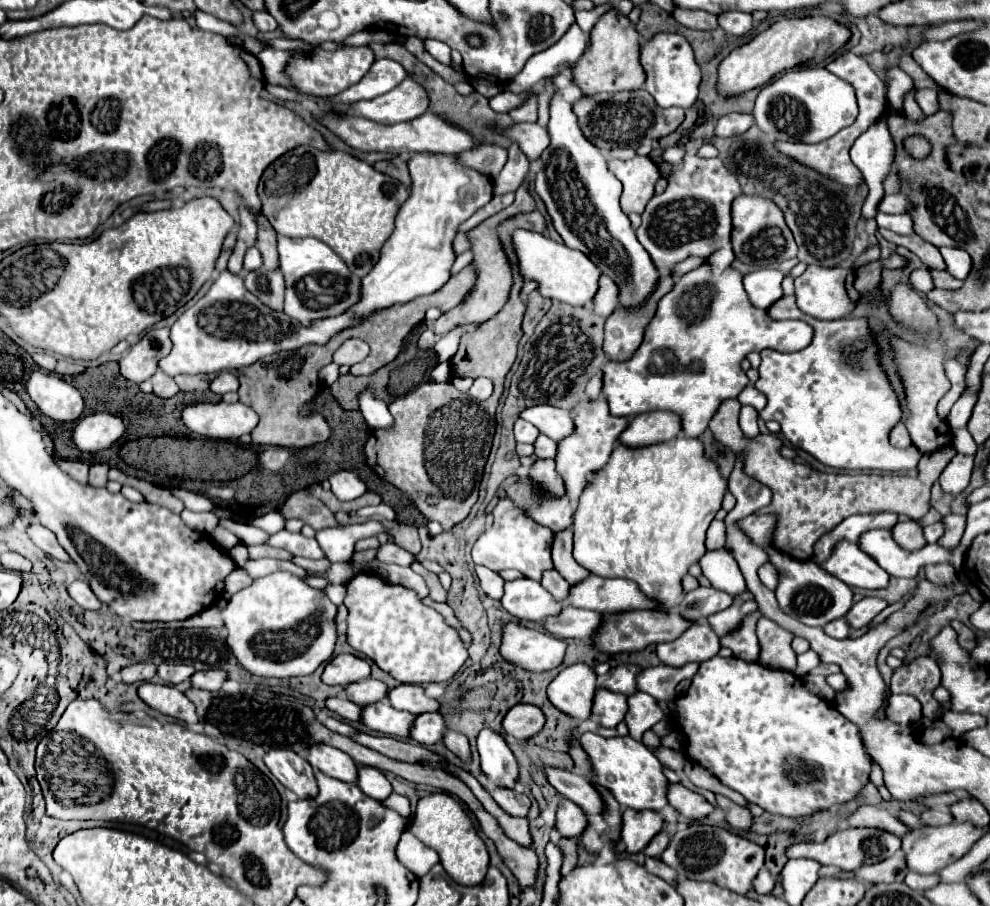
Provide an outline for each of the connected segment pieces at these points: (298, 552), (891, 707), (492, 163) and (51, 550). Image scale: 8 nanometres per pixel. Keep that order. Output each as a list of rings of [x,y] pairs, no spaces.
[[[279,530],[269,536],[265,542],[267,546],[273,548],[283,548],[291,552],[293,556],[305,556],[305,558],[325,558],[325,552],[319,548],[315,538],[305,538],[301,532],[289,532],[289,530]]]
[[[891,694],[885,714],[895,724],[911,724],[921,718],[921,704],[915,702],[915,698],[911,696]]]
[[[485,144],[485,146],[477,146],[473,150],[459,154],[459,160],[461,160],[461,164],[471,166],[471,168],[495,178],[501,172],[503,164],[507,162],[507,148]]]
[[[30,527],[27,529],[27,533],[30,536],[34,544],[42,549],[47,555],[61,560],[61,562],[71,562],[69,554],[59,546],[57,538],[53,532],[45,527]]]

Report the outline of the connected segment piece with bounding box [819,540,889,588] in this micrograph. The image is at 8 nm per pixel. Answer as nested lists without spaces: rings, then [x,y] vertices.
[[[839,540],[831,556],[819,564],[831,576],[839,578],[847,586],[857,588],[887,588],[889,574],[881,570],[871,556],[861,552],[857,544],[849,540]]]

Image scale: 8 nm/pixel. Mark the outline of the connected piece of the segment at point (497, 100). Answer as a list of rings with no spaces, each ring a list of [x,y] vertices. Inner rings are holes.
[[[527,90],[527,92],[523,92],[523,94],[501,92],[501,94],[493,96],[493,98],[489,98],[489,106],[491,106],[495,112],[509,112],[511,108],[519,106],[519,104],[527,98],[527,94],[529,94],[529,92],[535,92],[535,90]]]

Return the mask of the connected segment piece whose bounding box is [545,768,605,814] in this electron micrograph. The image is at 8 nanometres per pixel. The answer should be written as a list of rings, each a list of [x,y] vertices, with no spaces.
[[[545,768],[545,776],[559,794],[573,800],[587,814],[603,814],[605,802],[599,790],[587,778],[567,770],[559,770],[559,768]]]

